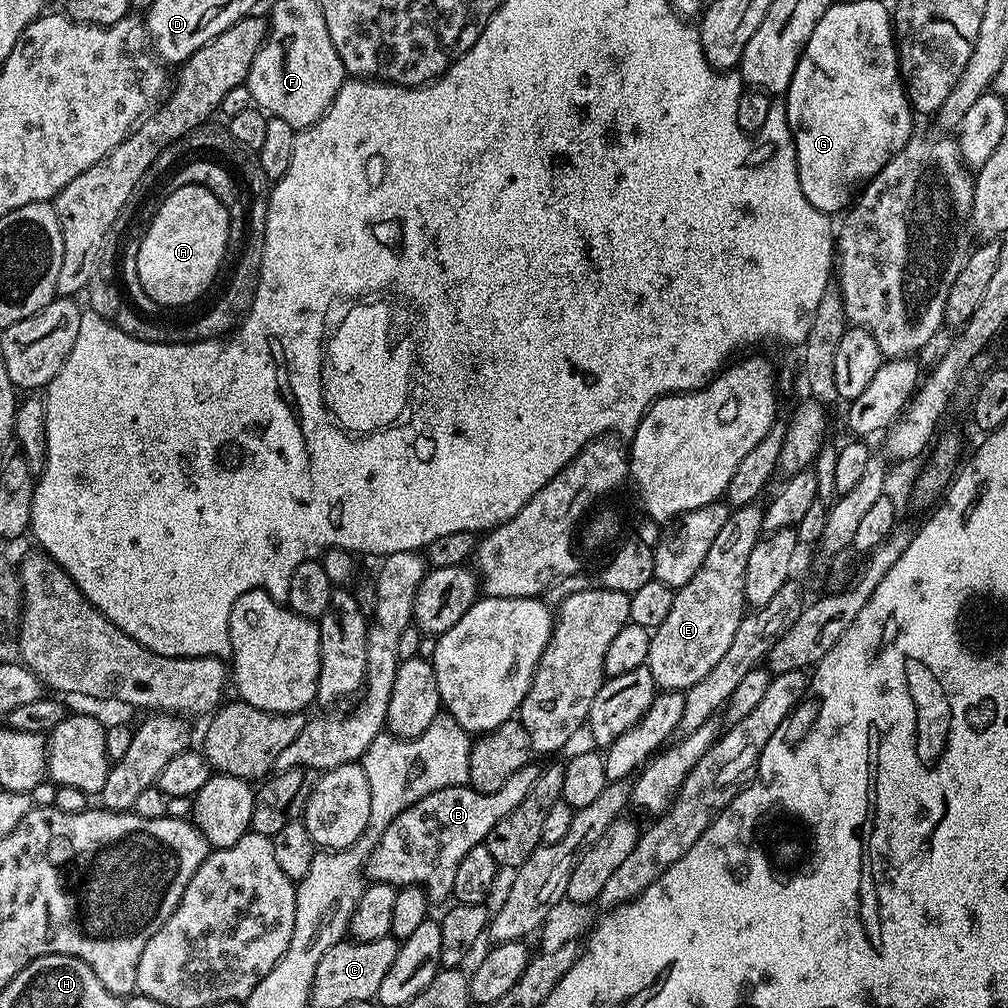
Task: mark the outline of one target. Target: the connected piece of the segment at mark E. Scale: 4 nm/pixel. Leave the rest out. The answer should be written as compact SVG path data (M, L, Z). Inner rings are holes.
M756 502L741 504L733 511L736 513L728 516L698 574L675 589L674 606L670 606L666 622L651 633L646 667L661 689L687 690L702 682L722 662L726 650L730 650L730 642L734 642L734 634L738 634L738 626L746 615L746 562L750 562L750 554L764 532L764 508L758 505Z

